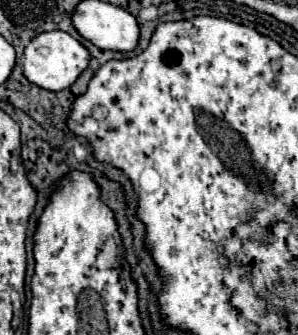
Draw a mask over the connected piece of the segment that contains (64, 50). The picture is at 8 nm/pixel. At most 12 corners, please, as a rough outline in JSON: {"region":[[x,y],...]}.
{"region":[[42,32],[24,50],[32,84],[70,88],[90,54],[66,32]]}

